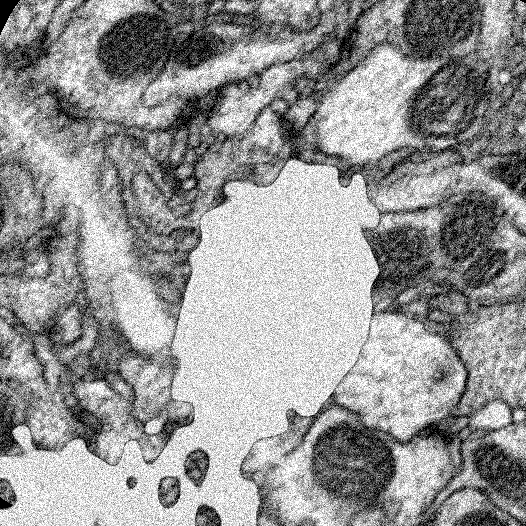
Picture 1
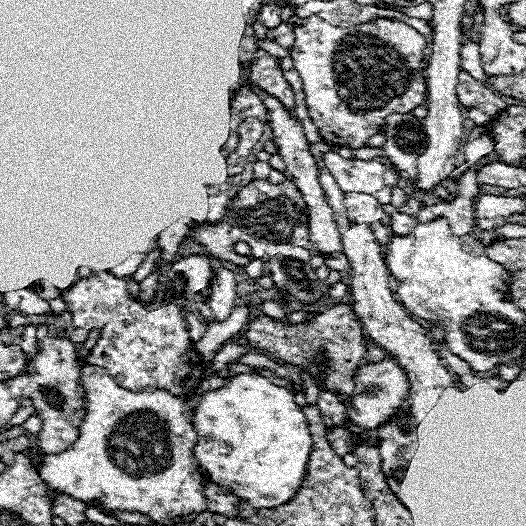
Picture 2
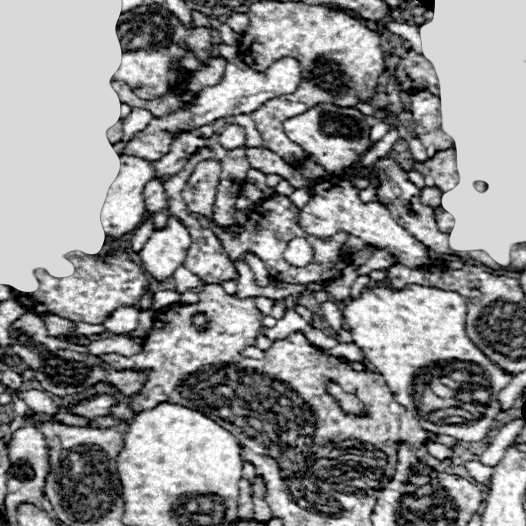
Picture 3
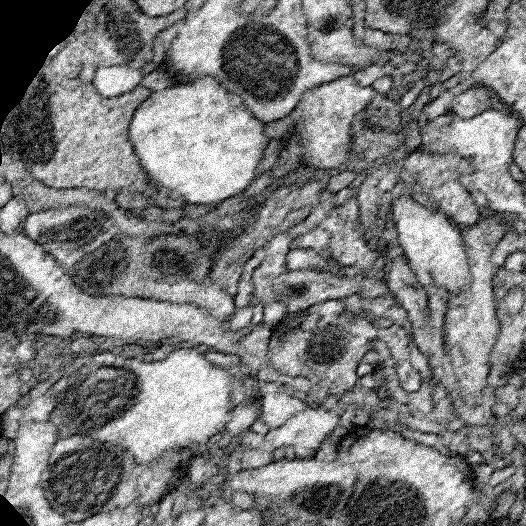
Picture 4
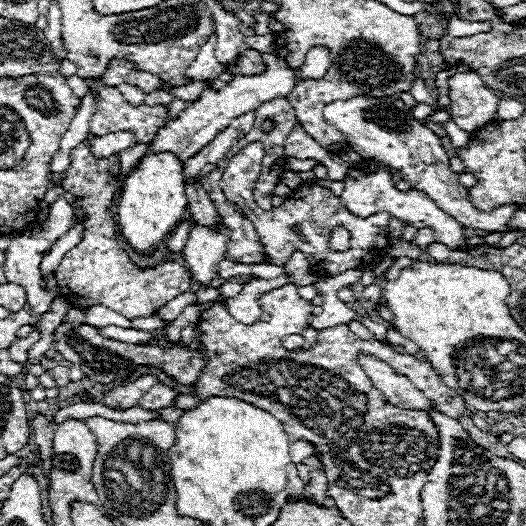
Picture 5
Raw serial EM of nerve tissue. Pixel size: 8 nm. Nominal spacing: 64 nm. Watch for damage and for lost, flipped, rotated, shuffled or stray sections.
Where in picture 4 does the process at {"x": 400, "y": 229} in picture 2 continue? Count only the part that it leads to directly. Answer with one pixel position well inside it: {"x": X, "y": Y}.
{"x": 237, "y": 397}

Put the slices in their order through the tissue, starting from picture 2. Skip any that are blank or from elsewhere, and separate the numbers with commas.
2, 4, 1, 5, 3

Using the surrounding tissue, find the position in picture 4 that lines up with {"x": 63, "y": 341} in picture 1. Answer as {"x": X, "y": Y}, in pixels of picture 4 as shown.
{"x": 525, "y": 255}

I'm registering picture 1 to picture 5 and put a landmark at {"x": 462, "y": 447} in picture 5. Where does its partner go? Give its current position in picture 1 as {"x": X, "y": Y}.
{"x": 502, "y": 169}

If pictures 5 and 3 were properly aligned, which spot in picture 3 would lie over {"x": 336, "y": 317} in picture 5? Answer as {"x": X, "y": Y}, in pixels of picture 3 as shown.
{"x": 291, "y": 332}

